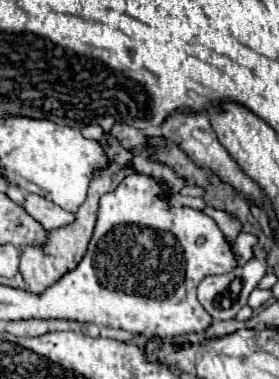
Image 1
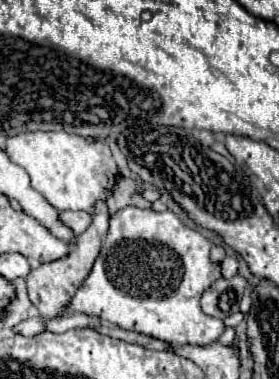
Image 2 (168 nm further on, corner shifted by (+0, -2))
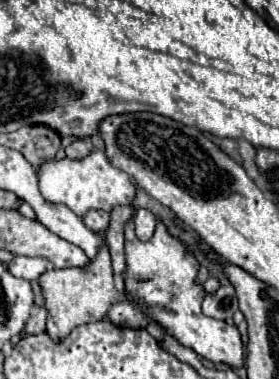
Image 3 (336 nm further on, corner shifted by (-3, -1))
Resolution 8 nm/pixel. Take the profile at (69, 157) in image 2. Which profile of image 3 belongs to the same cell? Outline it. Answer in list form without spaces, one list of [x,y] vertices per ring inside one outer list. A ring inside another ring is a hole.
[[[95,148],[93,154],[81,160],[51,160],[41,166],[39,174],[39,190],[43,198],[55,204],[65,204],[77,216],[85,216],[89,210],[111,210],[119,204],[131,204],[135,198],[135,184],[129,174],[111,166],[103,148]]]

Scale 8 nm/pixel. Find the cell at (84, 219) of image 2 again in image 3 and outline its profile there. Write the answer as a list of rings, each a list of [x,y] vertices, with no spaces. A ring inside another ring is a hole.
[[[91,210],[91,212],[83,218],[85,226],[91,228],[93,232],[107,232],[109,220],[111,220],[109,212],[103,212],[103,210]]]

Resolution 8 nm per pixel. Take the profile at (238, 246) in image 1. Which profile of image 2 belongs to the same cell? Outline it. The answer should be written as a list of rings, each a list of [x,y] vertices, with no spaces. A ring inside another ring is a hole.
[[[226,257],[222,261],[222,277],[232,279],[238,273],[238,259],[236,257]]]

